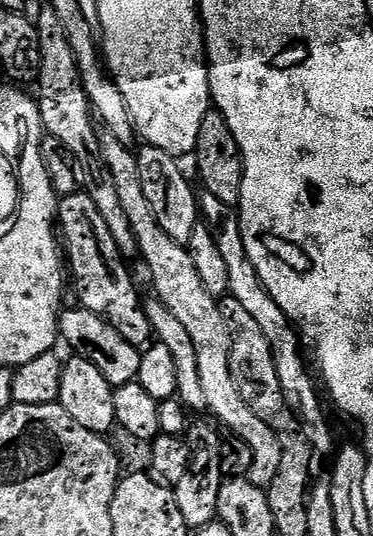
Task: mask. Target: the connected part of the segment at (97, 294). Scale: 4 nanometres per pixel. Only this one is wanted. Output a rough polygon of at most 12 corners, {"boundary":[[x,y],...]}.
{"boundary":[[93,198],[60,199],[78,303],[136,346],[153,333]]}

